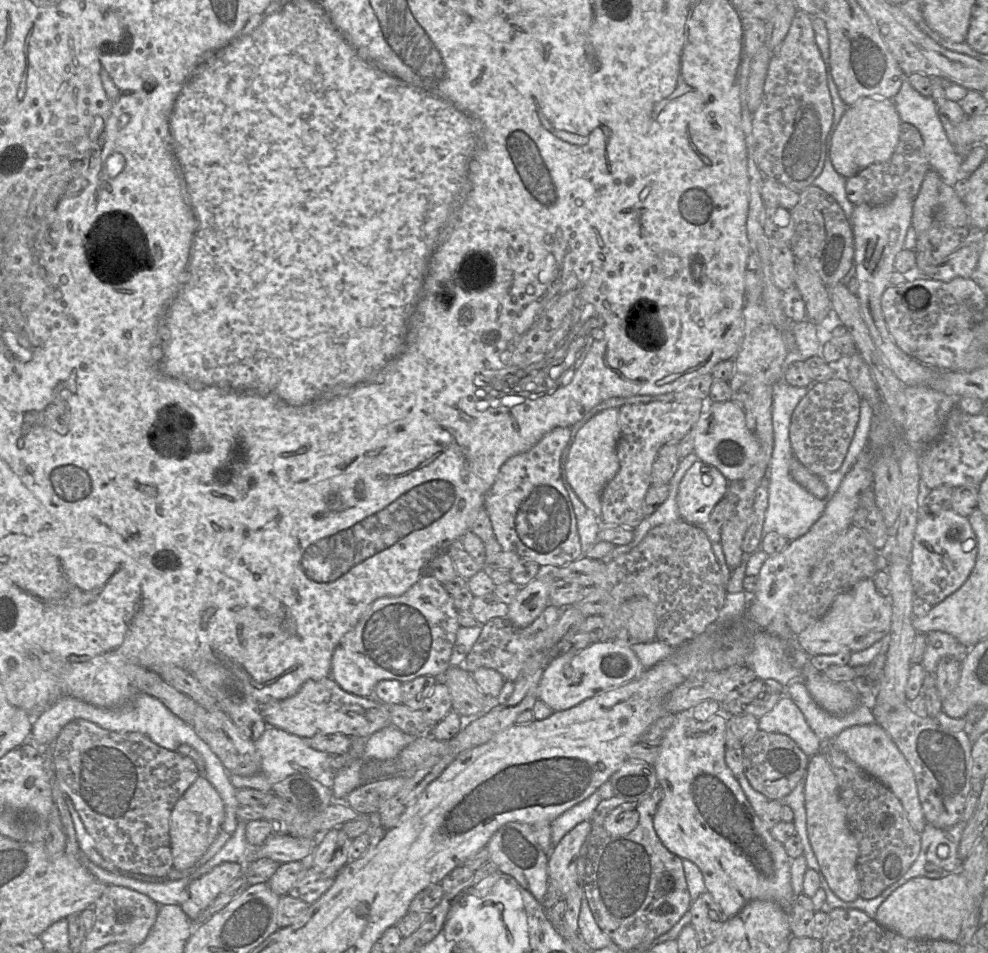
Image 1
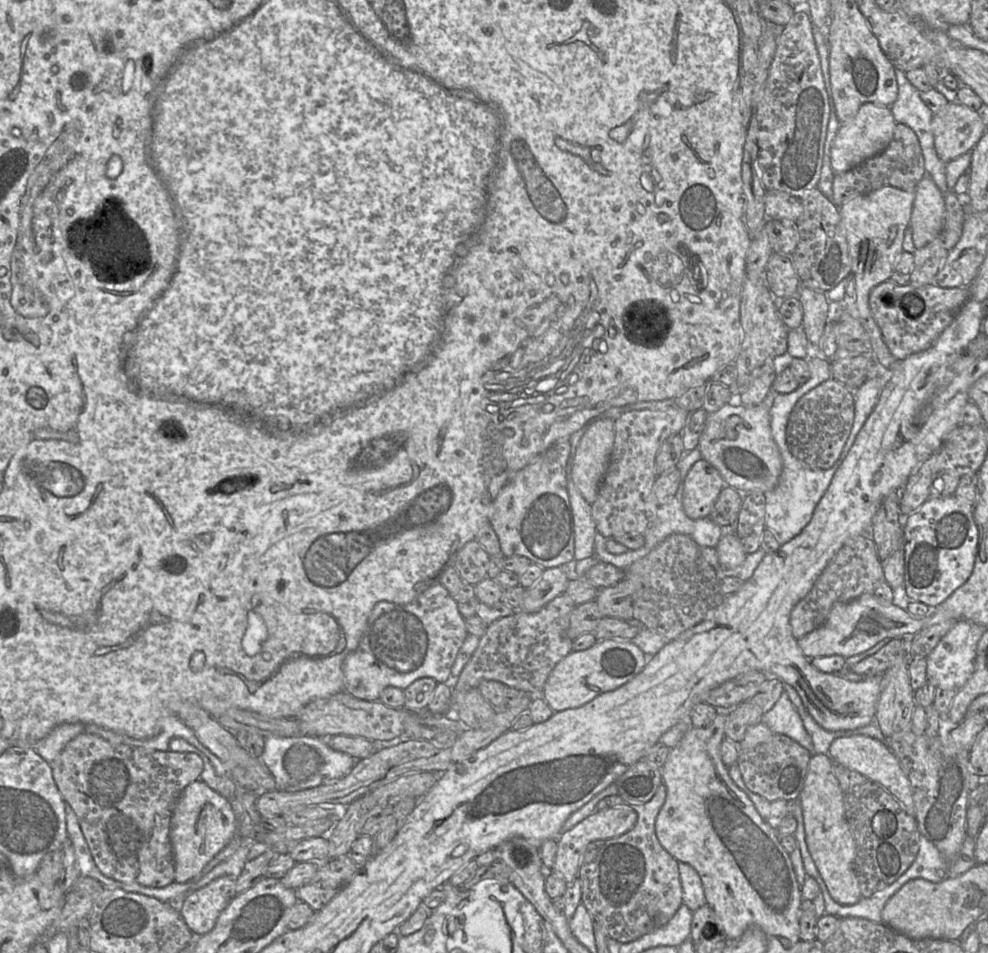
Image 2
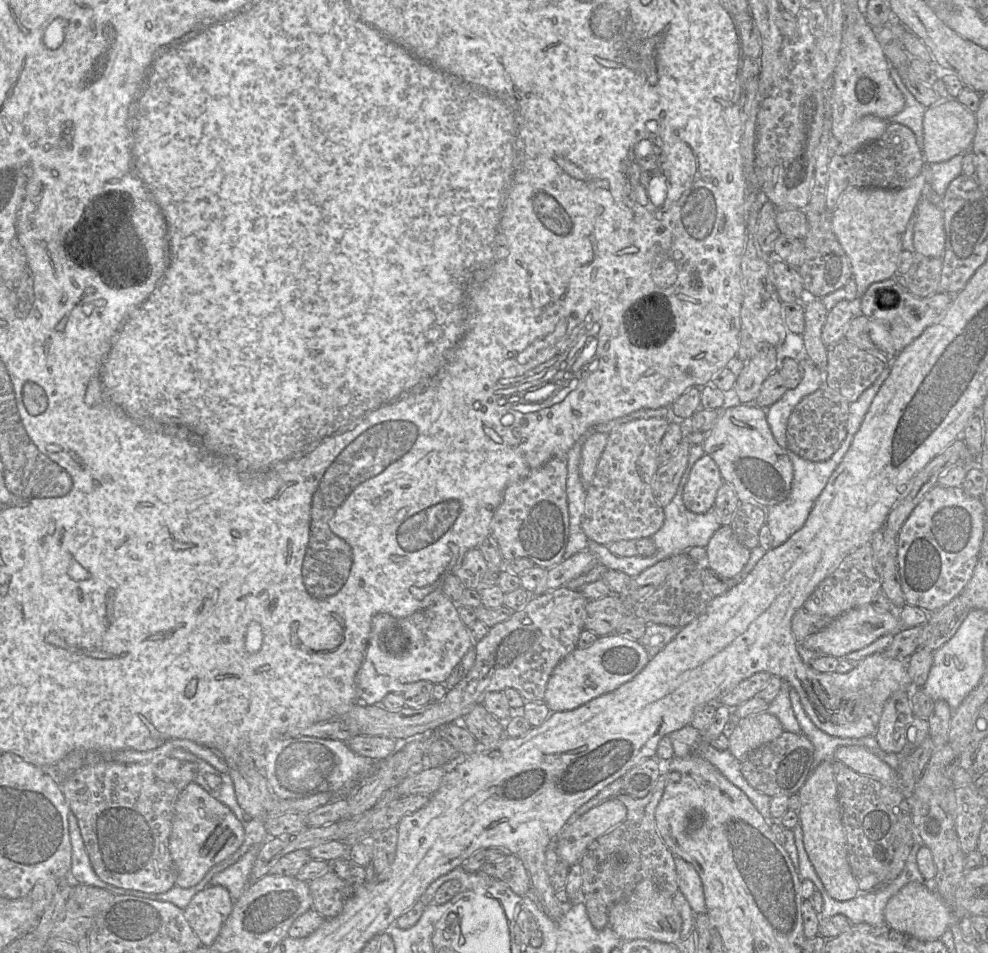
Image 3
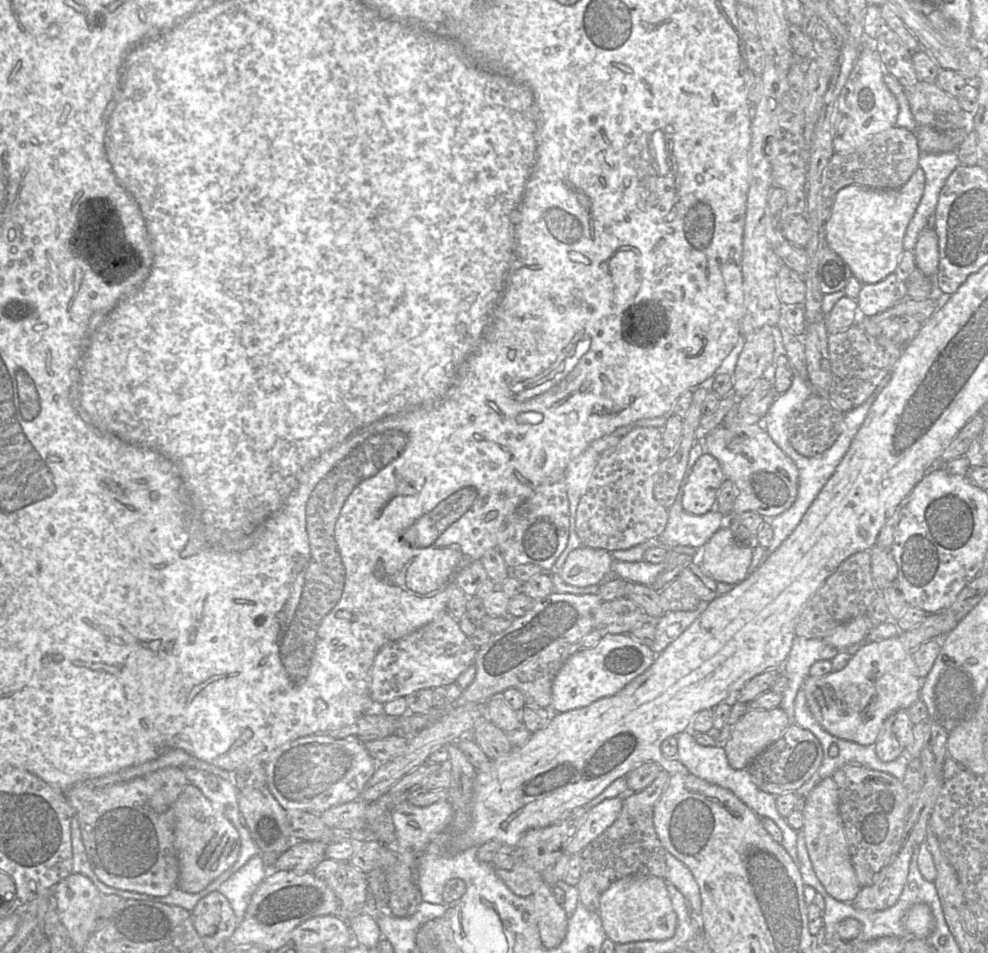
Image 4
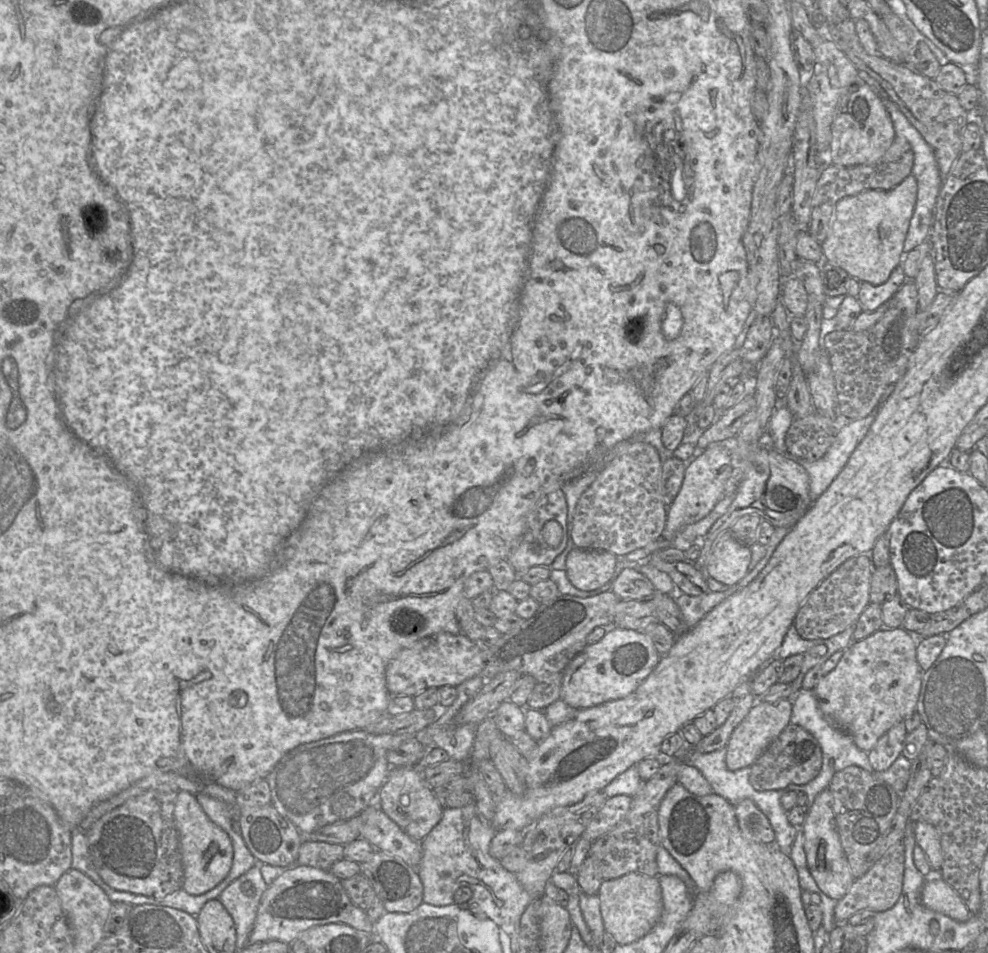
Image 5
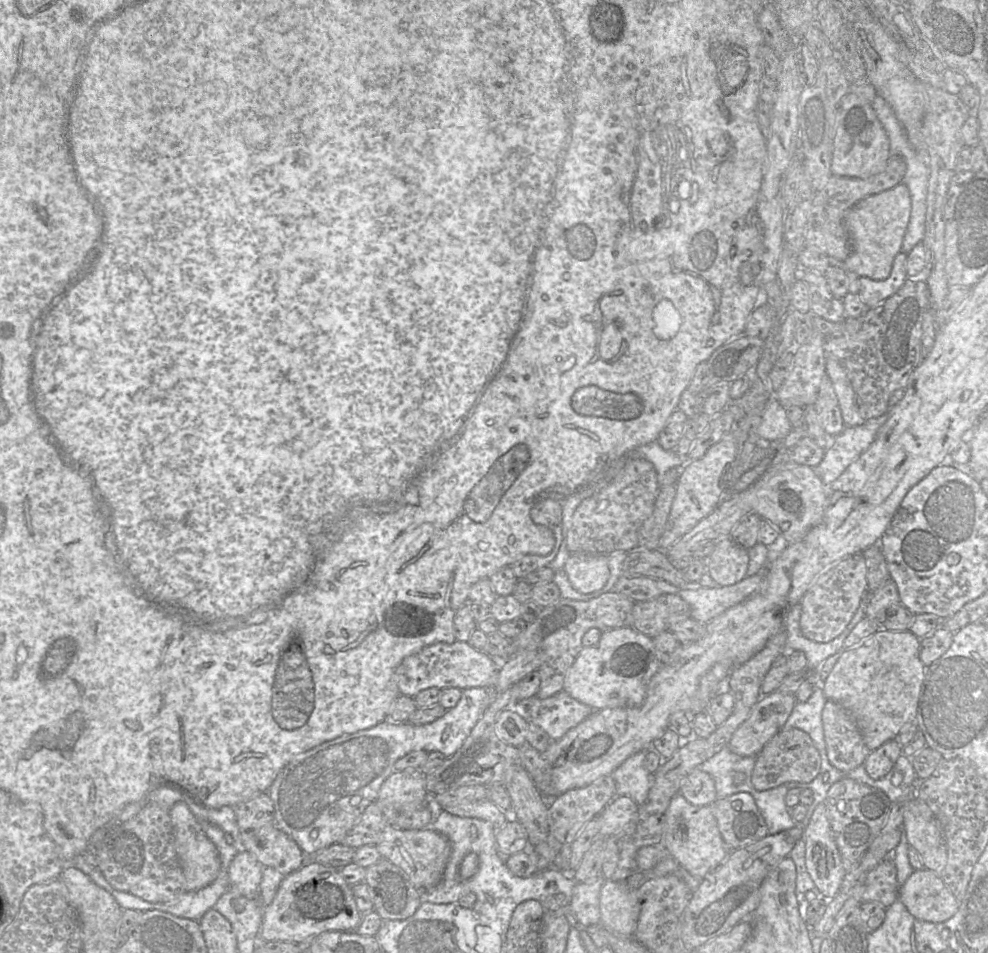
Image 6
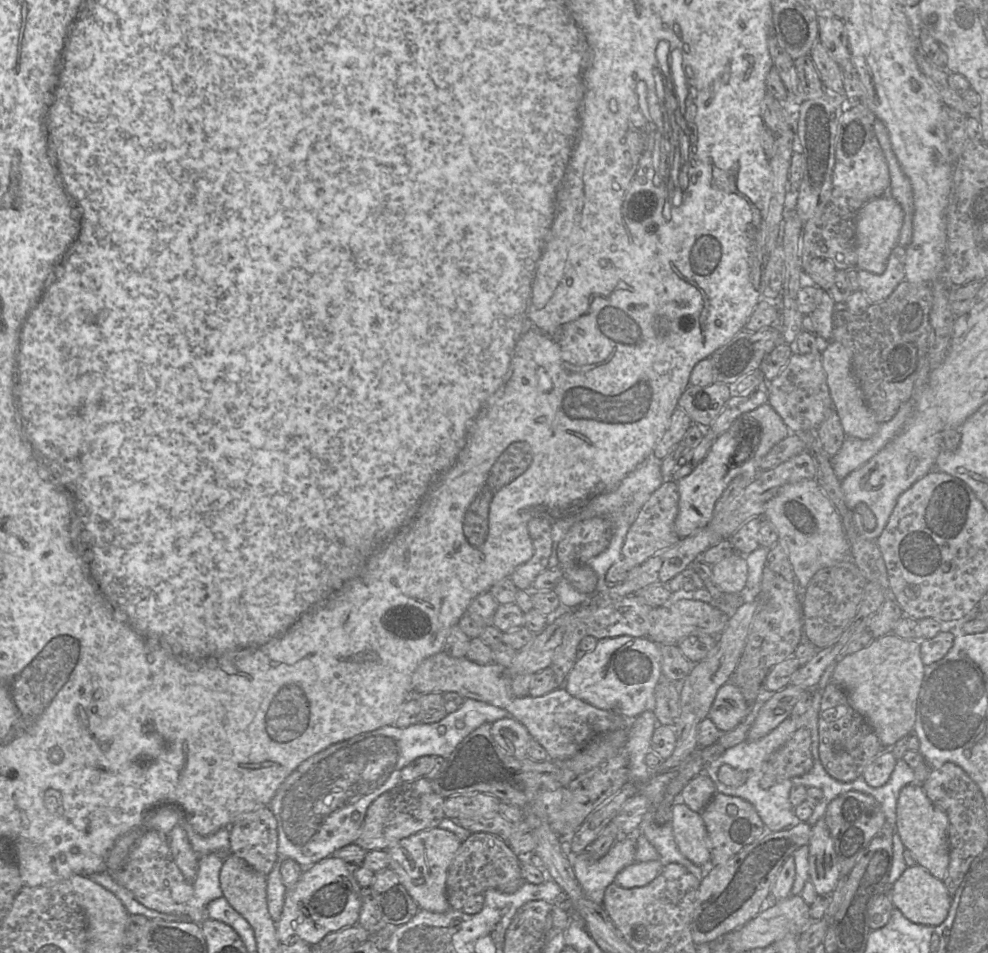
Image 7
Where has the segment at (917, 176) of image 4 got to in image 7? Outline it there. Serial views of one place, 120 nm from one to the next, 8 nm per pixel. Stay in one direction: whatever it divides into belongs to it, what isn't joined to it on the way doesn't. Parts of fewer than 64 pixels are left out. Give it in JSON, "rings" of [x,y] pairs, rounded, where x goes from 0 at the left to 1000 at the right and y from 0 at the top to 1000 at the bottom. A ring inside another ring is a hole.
{"rings":[[[900,204],[884,208],[877,212],[866,226],[867,281],[884,288],[893,288],[900,269],[906,258],[910,257],[915,222],[912,215]]]}

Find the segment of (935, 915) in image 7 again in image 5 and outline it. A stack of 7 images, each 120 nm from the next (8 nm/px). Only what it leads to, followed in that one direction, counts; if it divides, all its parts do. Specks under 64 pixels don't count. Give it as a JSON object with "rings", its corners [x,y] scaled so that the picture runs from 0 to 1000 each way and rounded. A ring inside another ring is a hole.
{"rings":[[[951,918],[936,919],[932,935],[933,949],[944,956],[953,958],[968,966],[978,967],[983,957],[969,936]]]}

